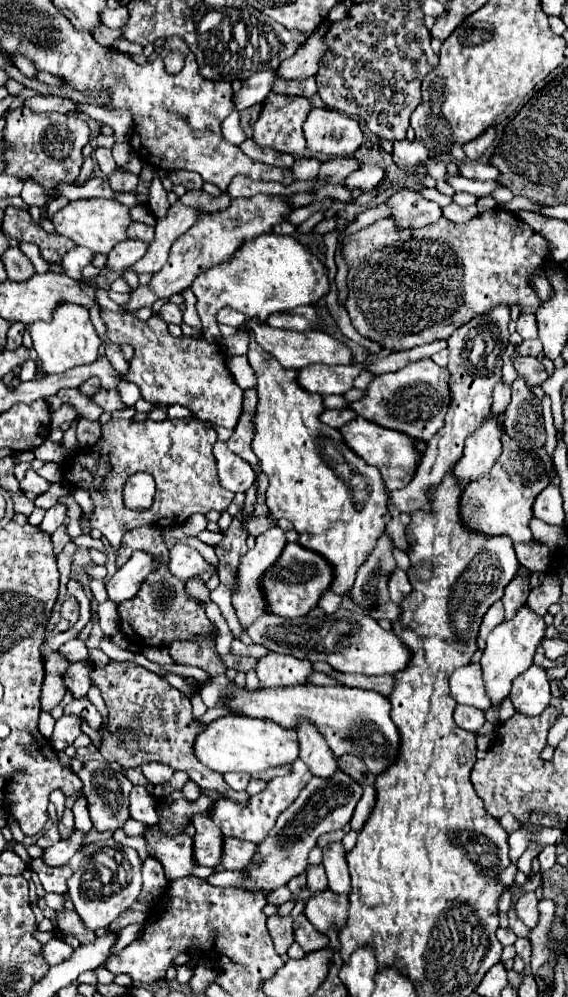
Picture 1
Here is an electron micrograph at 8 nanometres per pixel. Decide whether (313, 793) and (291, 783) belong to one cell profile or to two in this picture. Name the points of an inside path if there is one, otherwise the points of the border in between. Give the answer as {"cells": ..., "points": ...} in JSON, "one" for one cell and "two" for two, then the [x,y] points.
{"cells":"two","points":[[257,844],[265,840],[266,836],[269,836],[271,829],[277,824],[279,815],[295,802],[299,793],[314,776]]}

